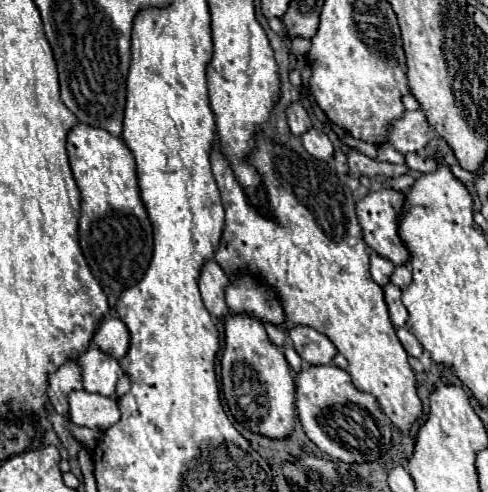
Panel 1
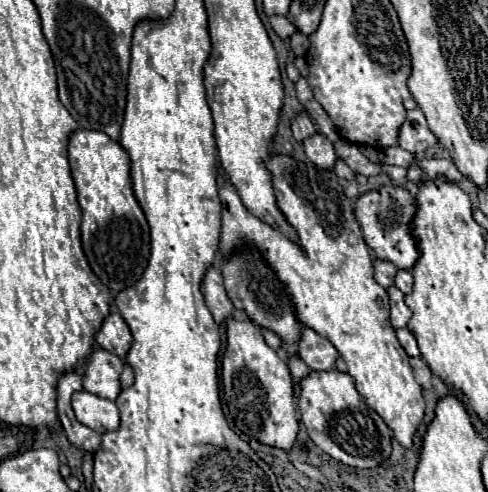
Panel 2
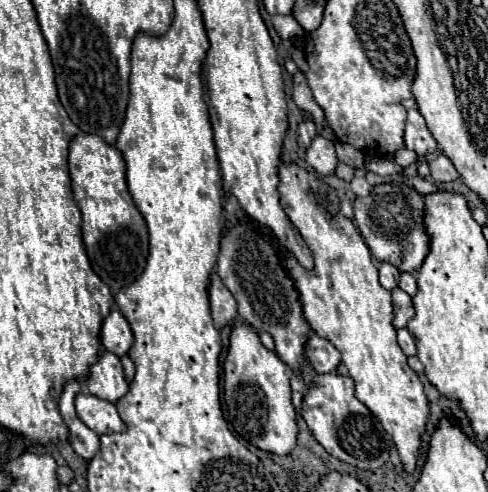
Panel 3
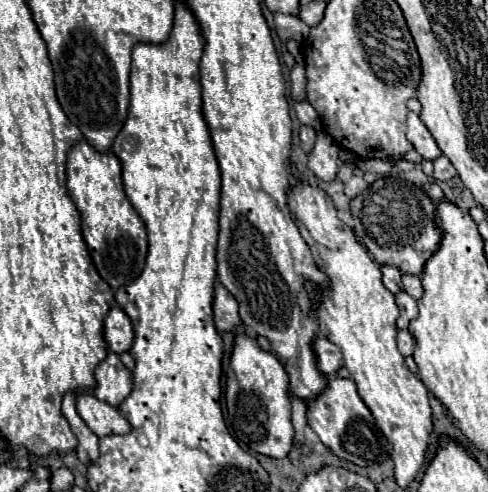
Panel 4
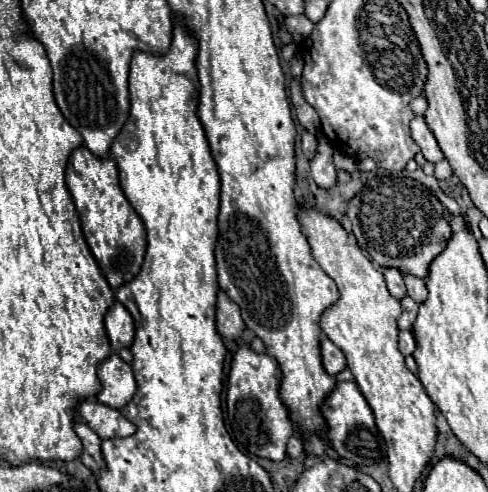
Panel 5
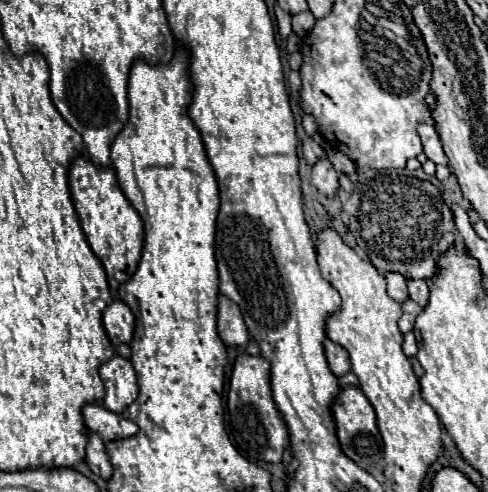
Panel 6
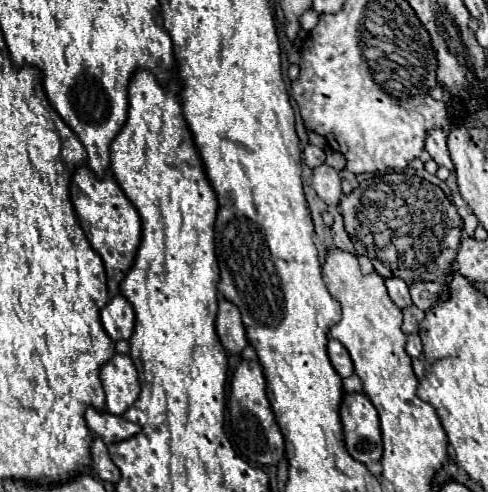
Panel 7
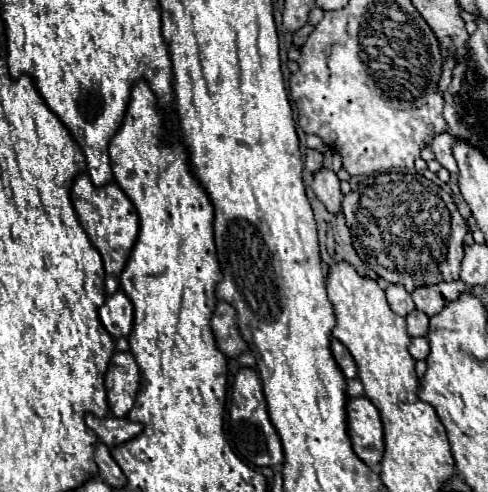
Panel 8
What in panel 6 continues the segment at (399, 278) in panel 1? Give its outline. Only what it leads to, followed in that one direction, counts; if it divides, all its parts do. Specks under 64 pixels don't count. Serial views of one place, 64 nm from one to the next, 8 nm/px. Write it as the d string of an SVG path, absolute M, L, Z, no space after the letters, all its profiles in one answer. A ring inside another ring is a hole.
M408 280L408 292L410 298L418 304L418 306L426 306L428 304L428 296L430 296L430 288L426 284L426 280Z

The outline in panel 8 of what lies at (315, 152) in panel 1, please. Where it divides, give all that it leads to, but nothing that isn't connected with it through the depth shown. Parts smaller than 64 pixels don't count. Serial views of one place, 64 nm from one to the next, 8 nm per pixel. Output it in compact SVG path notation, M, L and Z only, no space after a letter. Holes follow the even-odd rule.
M322 168L318 174L314 174L314 182L312 182L312 190L318 196L318 200L326 206L328 212L332 214L340 214L342 212L342 192L340 192L340 180L336 178L336 174L332 170Z

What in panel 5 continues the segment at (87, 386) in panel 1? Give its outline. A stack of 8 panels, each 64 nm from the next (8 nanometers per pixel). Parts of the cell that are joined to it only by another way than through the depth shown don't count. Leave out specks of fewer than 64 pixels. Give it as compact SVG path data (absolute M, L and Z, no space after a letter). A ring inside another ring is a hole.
M112 354L98 366L98 378L102 382L102 392L98 394L98 400L102 404L120 410L124 408L124 404L128 404L128 400L132 400L136 392L134 372L130 364L126 364L124 360L120 362L118 354Z

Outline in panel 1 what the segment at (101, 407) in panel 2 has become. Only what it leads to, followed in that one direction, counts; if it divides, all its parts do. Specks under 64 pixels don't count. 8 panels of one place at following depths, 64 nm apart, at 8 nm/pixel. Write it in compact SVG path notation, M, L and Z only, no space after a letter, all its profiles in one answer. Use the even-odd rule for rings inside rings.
M80 390L72 392L68 402L70 402L70 418L78 426L104 432L120 420L120 410L114 398Z

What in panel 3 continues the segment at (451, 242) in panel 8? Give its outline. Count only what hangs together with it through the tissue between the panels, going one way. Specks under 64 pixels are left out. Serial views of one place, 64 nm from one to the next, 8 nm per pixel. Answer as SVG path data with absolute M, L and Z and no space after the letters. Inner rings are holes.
M386 182L372 188L364 198L354 200L354 224L368 244L372 256L390 262L400 272L416 272L428 256L428 232L424 232L424 198L404 182Z

